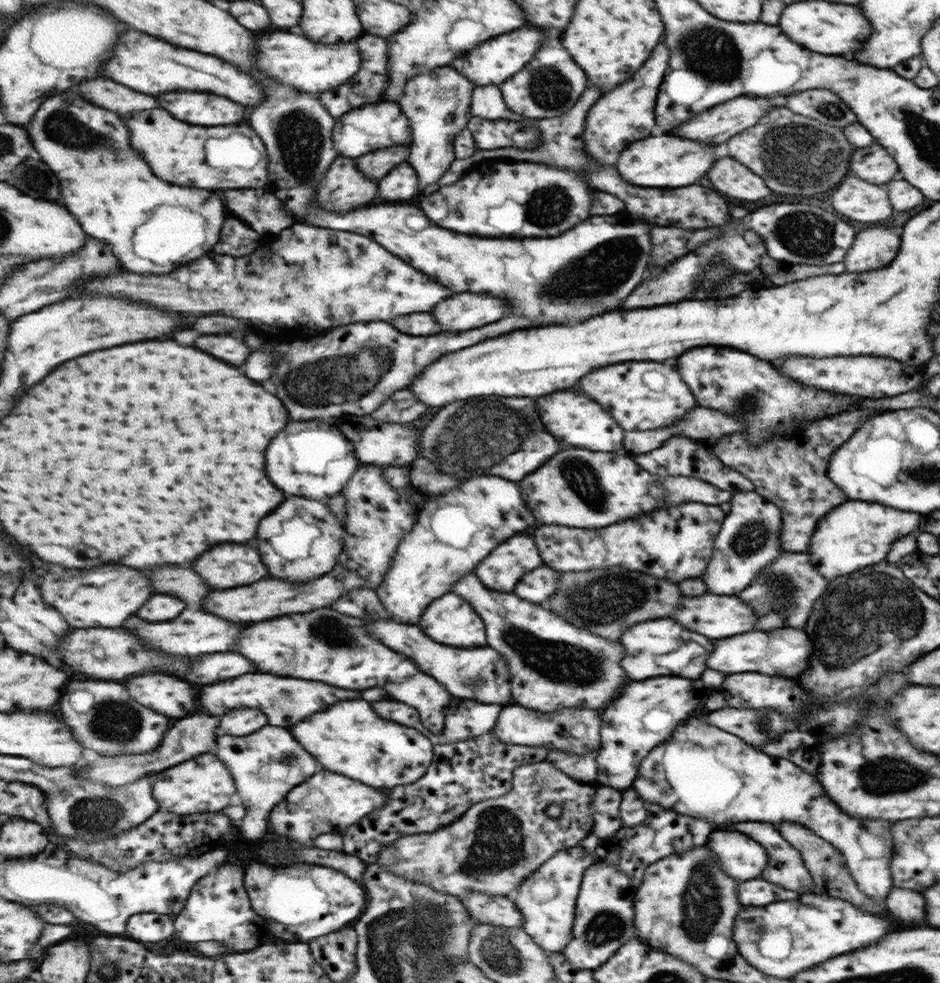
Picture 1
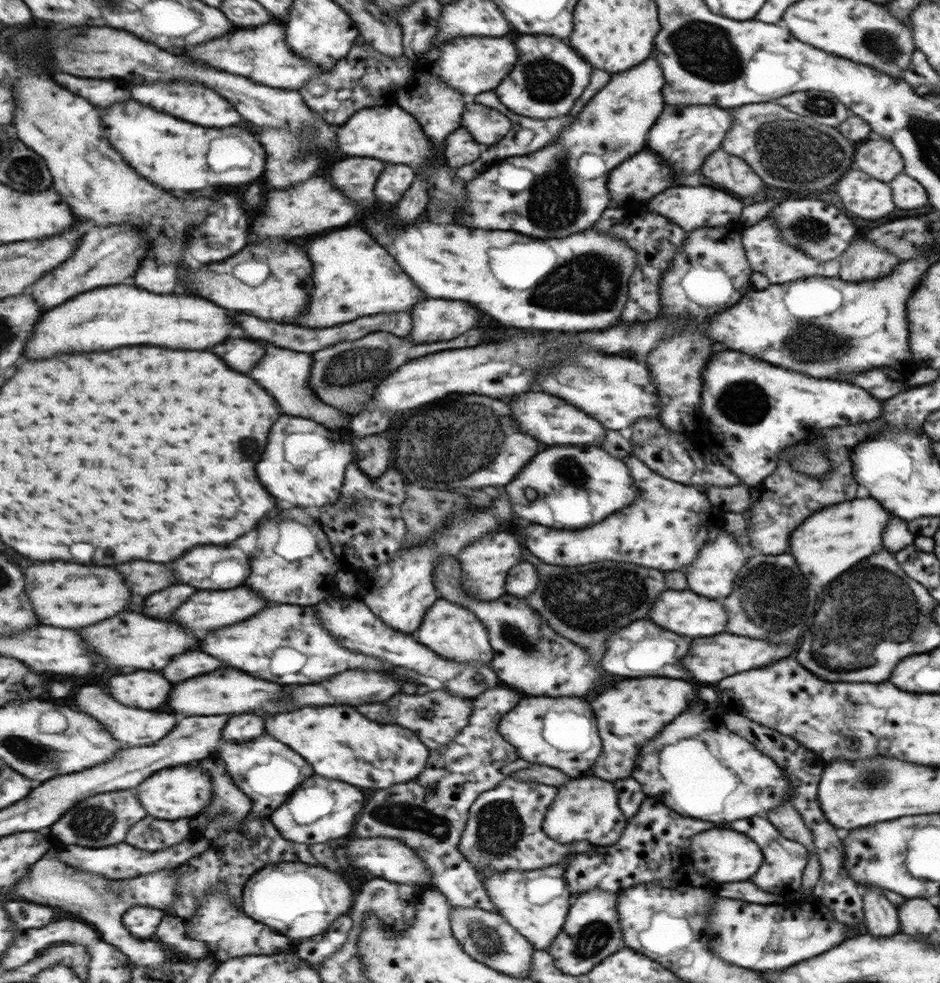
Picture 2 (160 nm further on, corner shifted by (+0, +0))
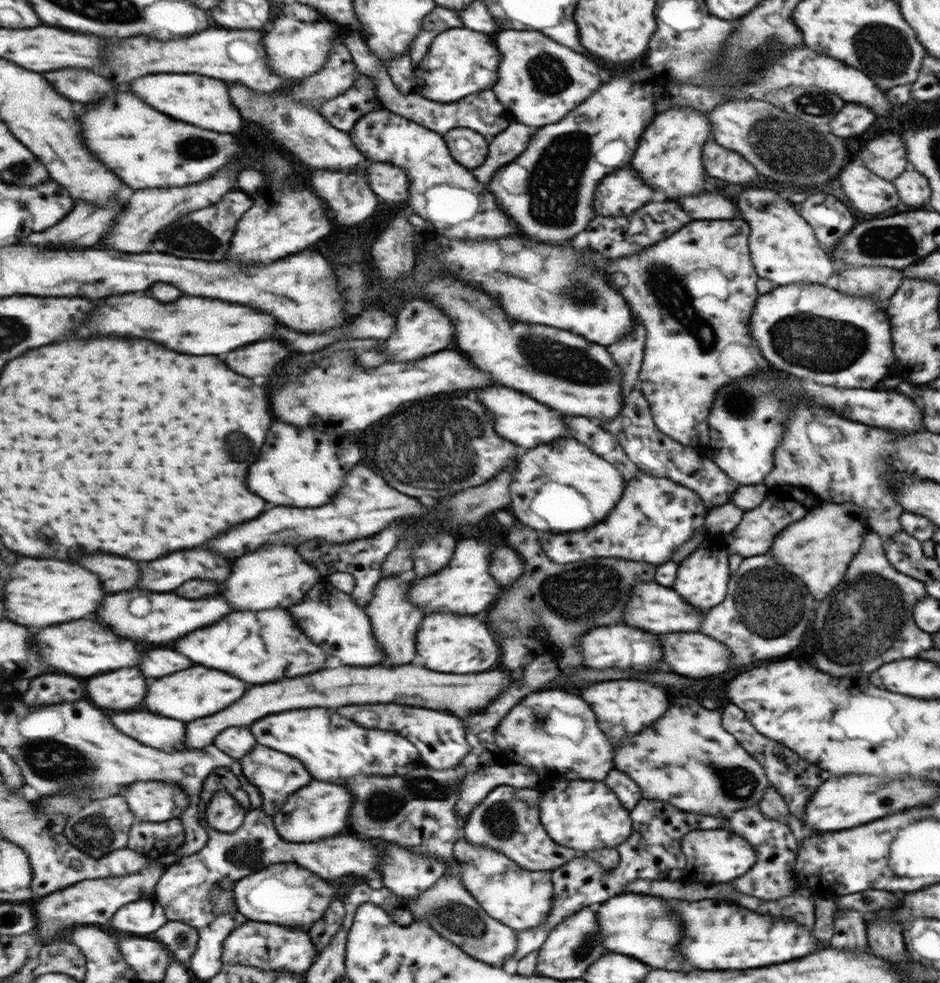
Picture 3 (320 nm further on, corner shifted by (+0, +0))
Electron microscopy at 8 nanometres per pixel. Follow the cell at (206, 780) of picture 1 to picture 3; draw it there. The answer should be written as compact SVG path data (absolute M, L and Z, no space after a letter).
M165 782L133 784L125 799L137 820L156 823L180 817L190 803L190 798L179 786Z

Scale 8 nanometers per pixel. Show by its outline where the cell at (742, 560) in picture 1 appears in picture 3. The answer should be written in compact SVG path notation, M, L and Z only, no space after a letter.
M715 538L704 539L699 546L685 560L680 561L676 566L675 582L671 589L679 594L691 607L704 613L709 609L718 607L730 590L729 569L727 567L727 552Z

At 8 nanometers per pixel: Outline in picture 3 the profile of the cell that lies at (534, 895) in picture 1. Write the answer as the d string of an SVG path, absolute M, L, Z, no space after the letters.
M464 835L455 843L454 854L461 863L462 880L468 891L479 901L489 916L503 924L514 928L516 931L525 931L541 924L550 914L553 906L553 881L551 871L528 871L522 869L518 862L505 856L502 852L491 847L473 844Z

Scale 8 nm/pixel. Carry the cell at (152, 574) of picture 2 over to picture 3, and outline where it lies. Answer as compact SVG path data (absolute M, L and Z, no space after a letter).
M93 554L77 560L83 568L95 572L105 588L105 592L121 592L131 590L137 586L137 580L141 578L139 566L133 560L107 556L107 554Z

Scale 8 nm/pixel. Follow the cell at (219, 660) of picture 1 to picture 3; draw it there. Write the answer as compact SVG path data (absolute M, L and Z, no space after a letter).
M153 650L147 656L143 656L139 664L141 672L145 672L147 678L161 678L165 674L175 674L191 666L193 662L175 650Z

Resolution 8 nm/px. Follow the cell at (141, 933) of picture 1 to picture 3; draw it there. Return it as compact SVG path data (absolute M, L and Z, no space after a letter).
M139 899L122 906L110 920L117 930L153 934L169 922L166 908L154 899Z

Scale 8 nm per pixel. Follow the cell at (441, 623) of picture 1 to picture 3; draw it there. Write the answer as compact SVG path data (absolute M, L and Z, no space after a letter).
M432 613L423 619L418 634L419 654L429 670L470 675L491 670L501 658L495 634L485 621L473 615Z

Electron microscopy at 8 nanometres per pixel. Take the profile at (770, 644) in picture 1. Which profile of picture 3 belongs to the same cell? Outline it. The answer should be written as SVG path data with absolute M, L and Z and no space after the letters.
M699 632L661 634L659 642L663 644L663 660L669 670L685 678L707 678L733 665L729 664L729 649Z

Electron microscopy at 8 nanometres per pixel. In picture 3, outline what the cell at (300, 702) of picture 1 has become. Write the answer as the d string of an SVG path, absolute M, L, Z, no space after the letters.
M193 666L189 670L175 672L171 676L163 676L159 680L151 682L151 692L147 694L147 700L143 700L143 708L147 708L149 712L155 712L155 714L161 714L161 716L191 722L191 720L205 718L205 716L225 710L227 706L231 706L239 698L243 698L245 692L247 692L247 684L243 680L233 678L227 672Z

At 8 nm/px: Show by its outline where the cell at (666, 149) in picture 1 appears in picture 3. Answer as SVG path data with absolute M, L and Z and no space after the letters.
M621 168L599 183L594 198L594 214L622 217L657 199L651 196L653 190L643 186L633 170Z

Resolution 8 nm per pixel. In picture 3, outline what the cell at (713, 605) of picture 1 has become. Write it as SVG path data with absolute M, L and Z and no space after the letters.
M639 582L635 588L631 588L631 596L627 606L623 608L623 622L633 628L643 628L655 634L667 634L667 632L695 632L702 620L703 613L693 610L693 607L685 604L685 600L679 597L673 589L663 587L655 582Z

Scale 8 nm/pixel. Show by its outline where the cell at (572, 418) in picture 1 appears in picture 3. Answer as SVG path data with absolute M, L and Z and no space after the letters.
M479 388L479 400L485 404L487 410L495 416L497 432L523 448L533 448L539 444L547 444L553 438L565 438L565 420L557 416L553 408L545 408L539 402L533 402L529 396L523 396L511 388Z

